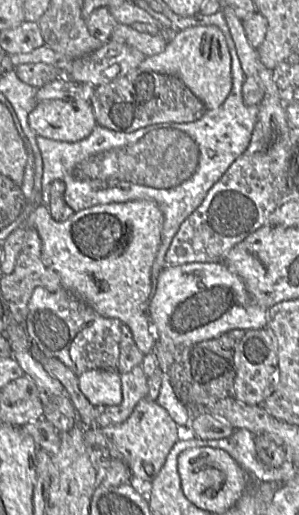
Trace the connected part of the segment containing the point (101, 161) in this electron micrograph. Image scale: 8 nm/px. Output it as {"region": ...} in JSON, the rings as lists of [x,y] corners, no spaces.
{"region":[[[224,34],[224,37],[231,56],[232,90],[220,107],[207,110],[200,119],[190,123],[154,124],[130,133],[116,132],[96,125],[88,137],[77,142],[61,142],[37,136],[36,142],[43,160],[41,205],[49,207],[50,189],[56,180],[65,184],[63,200],[75,213],[96,205],[132,200],[150,200],[158,205],[163,213],[163,225],[160,246],[151,270],[151,297],[159,274],[166,266],[166,253],[181,224],[199,207],[212,186],[247,149],[257,121],[258,105],[246,106],[242,98],[245,75],[235,44],[229,34]]]}

